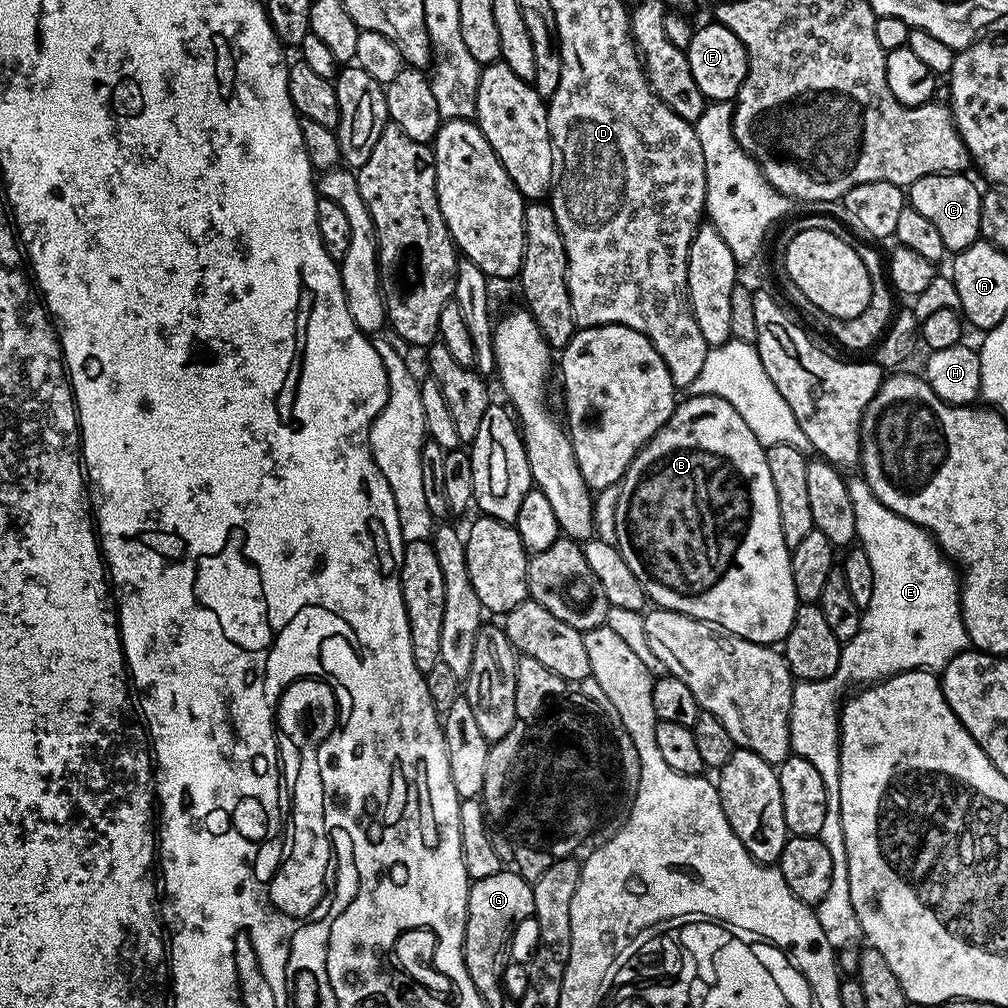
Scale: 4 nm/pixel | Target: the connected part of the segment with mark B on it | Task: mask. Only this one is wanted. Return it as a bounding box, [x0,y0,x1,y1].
[614,395,798,646]

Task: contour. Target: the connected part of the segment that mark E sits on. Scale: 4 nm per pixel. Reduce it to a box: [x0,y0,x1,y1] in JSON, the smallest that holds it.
[790,478,969,782]

